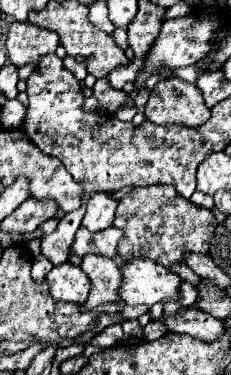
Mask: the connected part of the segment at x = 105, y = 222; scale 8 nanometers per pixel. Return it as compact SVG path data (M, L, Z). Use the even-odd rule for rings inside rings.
M97 192L87 204L87 214L83 218L83 226L89 228L91 232L99 232L99 230L109 228L115 218L117 204L119 202L113 200L113 196L109 196L107 192Z

